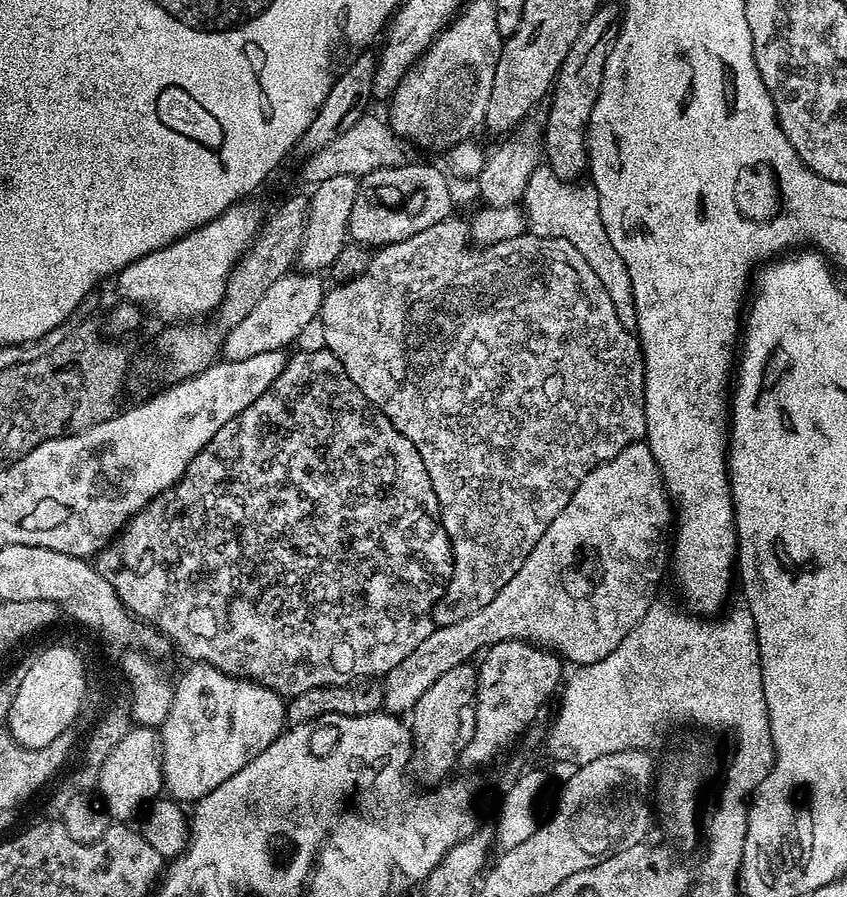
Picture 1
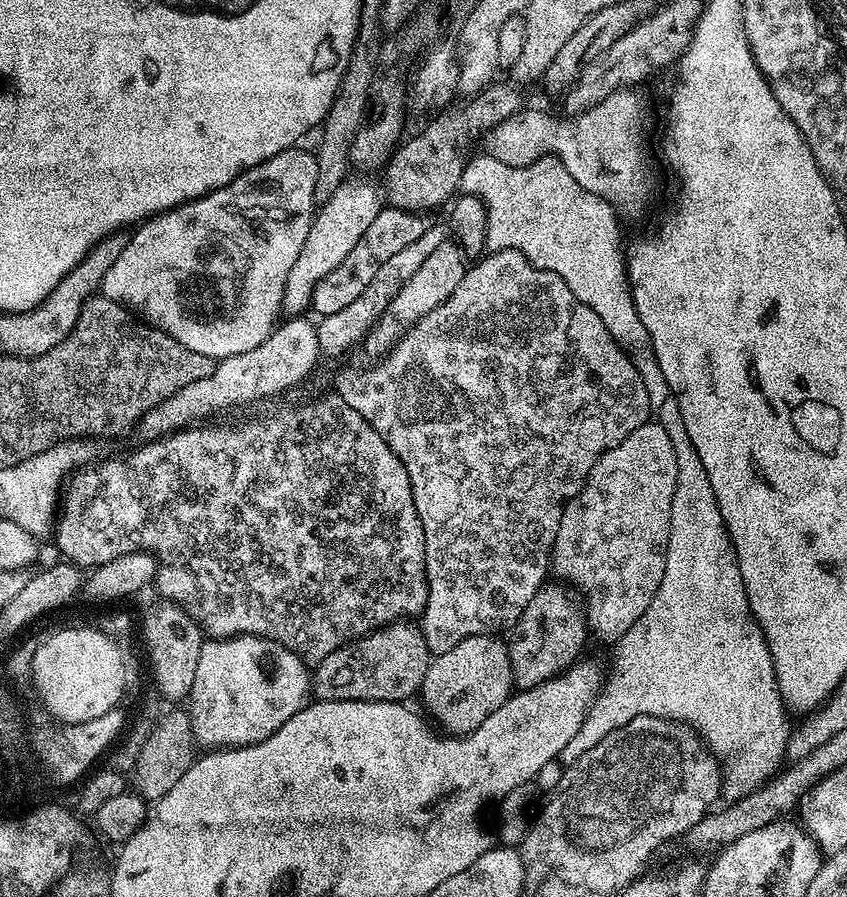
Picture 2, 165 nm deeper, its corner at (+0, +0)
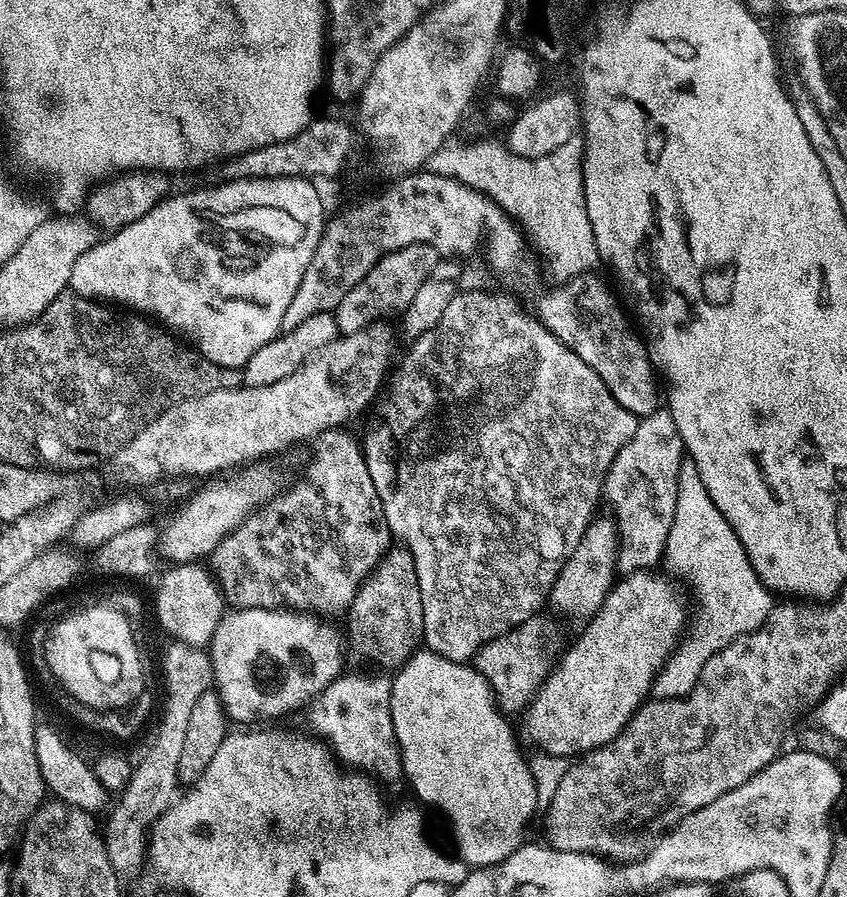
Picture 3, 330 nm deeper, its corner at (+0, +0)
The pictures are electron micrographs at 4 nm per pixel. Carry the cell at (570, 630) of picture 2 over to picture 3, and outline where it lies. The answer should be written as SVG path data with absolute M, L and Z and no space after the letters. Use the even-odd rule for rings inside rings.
M597 515L584 532L582 542L574 546L570 558L558 570L558 578L554 586L548 592L547 607L553 608L560 616L565 616L575 626L583 626L588 623L595 612L602 606L606 594L616 583L618 573L616 571L616 552L620 549L620 534L616 530L616 521L611 515Z

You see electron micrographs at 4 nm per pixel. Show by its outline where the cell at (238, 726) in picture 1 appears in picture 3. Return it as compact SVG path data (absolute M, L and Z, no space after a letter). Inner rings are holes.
M237 608L235 610L225 611L222 619L218 622L218 630L214 630L211 644L207 645L206 651L212 660L214 691L220 696L220 701L224 707L224 713L228 715L229 721L238 723L240 726L252 726L256 719L260 720L276 720L279 716L284 716L287 712L296 712L312 703L312 699L316 697L322 690L326 690L326 686L330 686L330 682L334 682L336 677L341 675L344 664L344 656L346 660L346 648L342 643L342 636L331 628L331 623L325 622L321 617L306 612L294 612L287 608Z

